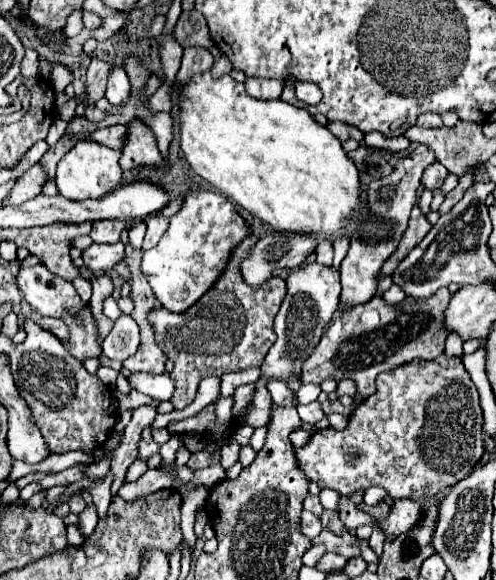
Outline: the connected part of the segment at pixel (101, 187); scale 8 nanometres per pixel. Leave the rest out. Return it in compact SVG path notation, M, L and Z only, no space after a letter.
M84 140L76 144L68 154L62 156L62 160L56 166L56 188L58 194L68 200L88 200L88 198L102 198L106 192L116 190L116 186L122 184L122 170L120 170L120 152L110 150L102 144Z

